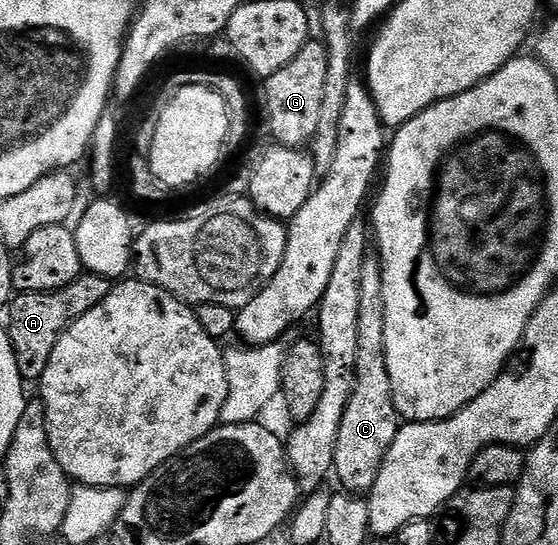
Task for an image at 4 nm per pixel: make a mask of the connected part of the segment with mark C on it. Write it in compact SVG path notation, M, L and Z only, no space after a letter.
M369 251L364 255L362 263L362 283L358 299L358 359L356 360L356 386L352 389L350 403L346 403L346 411L342 415L342 427L338 427L338 443L334 447L334 477L340 480L339 488L353 495L371 493L378 479L378 471L382 471L382 463L386 459L386 451L390 451L390 443L394 443L394 435L398 435L402 418L394 407L392 388L390 387L390 371L386 367L386 303L382 295L382 271L379 256Z

